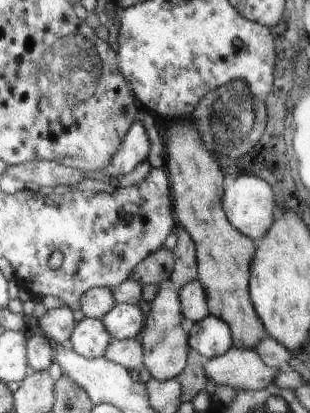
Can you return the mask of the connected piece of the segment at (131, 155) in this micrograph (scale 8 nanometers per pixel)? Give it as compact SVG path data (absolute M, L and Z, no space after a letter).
M136 123L124 136L124 142L122 142L120 150L116 152L112 162L104 168L101 175L120 177L125 173L133 172L138 164L146 161L148 150L150 150L150 140L146 136L146 130L144 130L142 124Z

